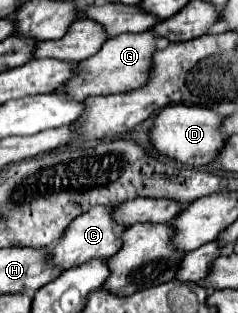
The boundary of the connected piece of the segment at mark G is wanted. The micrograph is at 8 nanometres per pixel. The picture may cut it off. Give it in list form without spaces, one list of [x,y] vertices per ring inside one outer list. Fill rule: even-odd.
[[[151,32],[119,34],[115,38],[109,38],[97,54],[79,62],[75,76],[69,78],[69,82],[61,86],[59,90],[63,90],[73,100],[83,100],[93,94],[115,94],[115,92],[139,88],[149,78],[151,56],[155,50],[157,50],[157,36]]]

